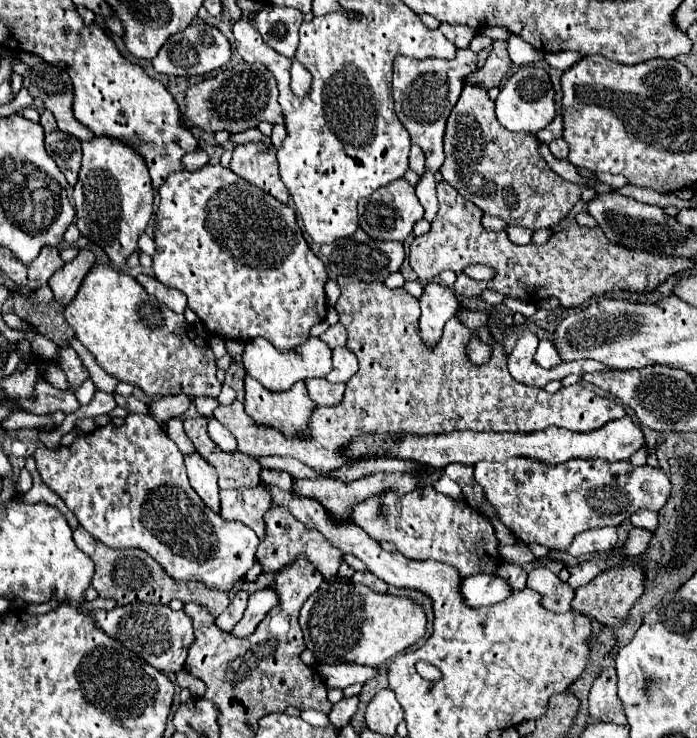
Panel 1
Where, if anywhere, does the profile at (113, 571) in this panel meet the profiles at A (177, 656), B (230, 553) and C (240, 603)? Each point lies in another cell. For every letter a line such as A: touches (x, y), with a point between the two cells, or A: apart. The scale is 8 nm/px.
A: touches (142, 602)
B: touches (154, 560)
C: touches (225, 608)

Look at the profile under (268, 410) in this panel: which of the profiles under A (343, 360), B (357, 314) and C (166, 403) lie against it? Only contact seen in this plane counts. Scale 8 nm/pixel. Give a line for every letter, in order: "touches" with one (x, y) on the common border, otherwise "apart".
A: apart
B: touches (276, 427)
C: apart

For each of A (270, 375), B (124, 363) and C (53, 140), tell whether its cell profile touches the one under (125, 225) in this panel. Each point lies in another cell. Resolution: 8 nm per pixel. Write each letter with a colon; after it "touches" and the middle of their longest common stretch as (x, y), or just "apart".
A: apart
B: touches (116, 267)
C: touches (80, 165)

